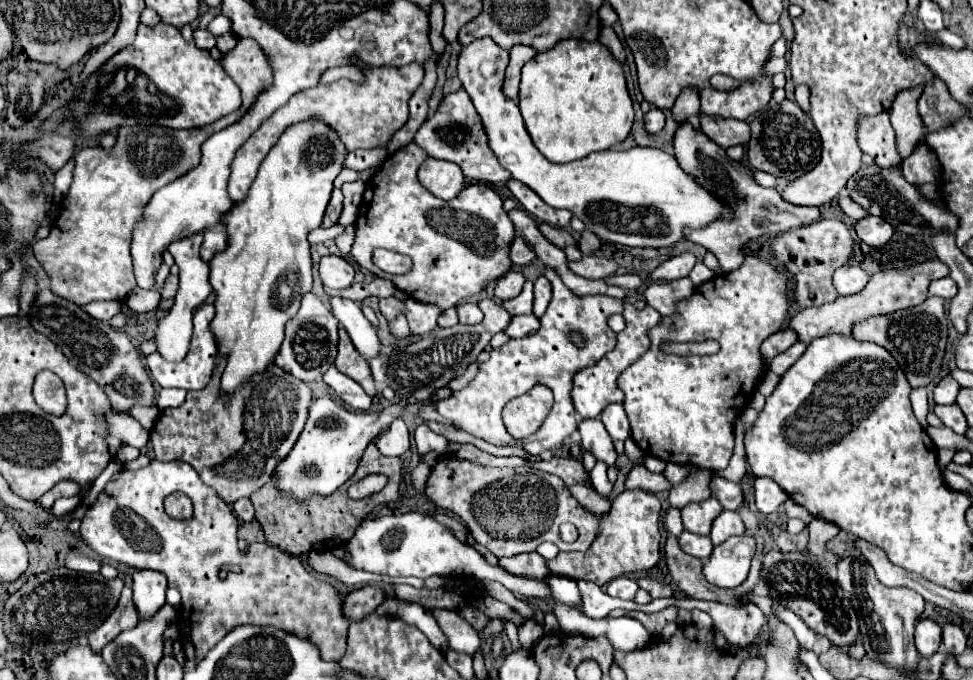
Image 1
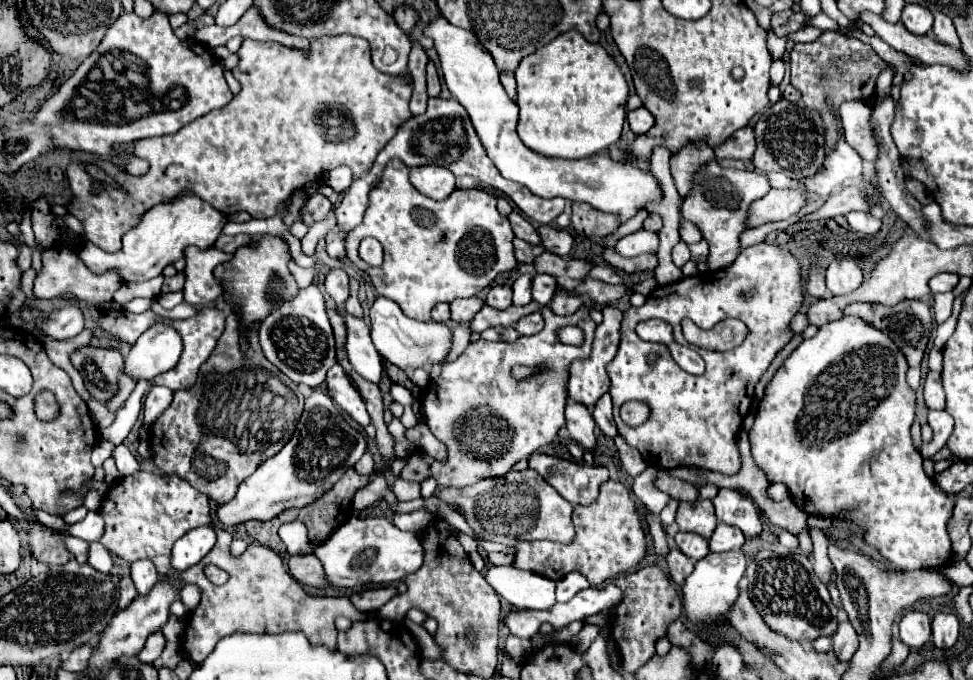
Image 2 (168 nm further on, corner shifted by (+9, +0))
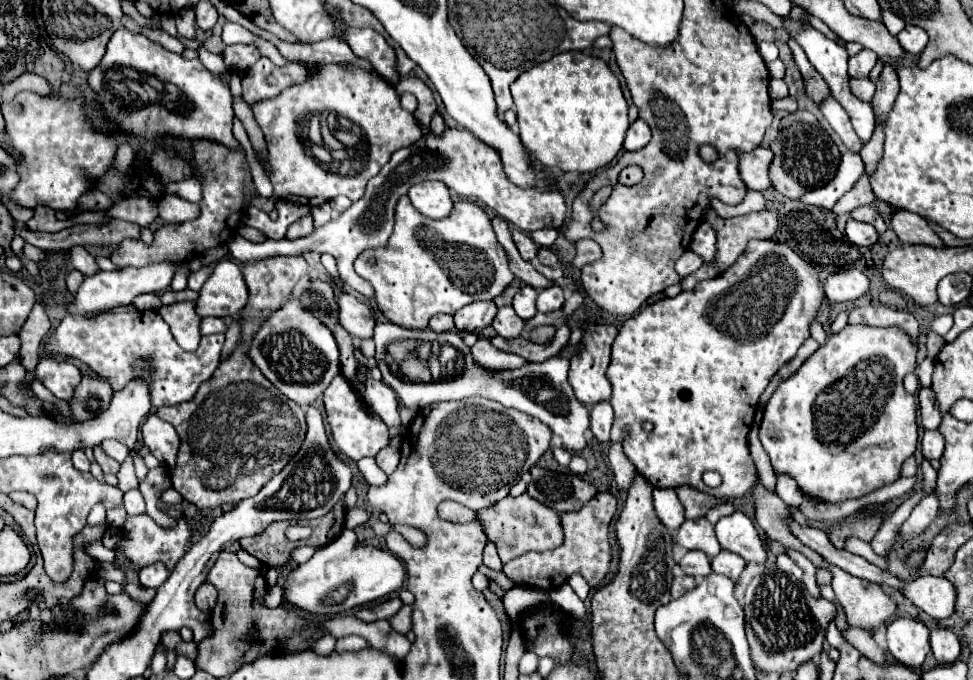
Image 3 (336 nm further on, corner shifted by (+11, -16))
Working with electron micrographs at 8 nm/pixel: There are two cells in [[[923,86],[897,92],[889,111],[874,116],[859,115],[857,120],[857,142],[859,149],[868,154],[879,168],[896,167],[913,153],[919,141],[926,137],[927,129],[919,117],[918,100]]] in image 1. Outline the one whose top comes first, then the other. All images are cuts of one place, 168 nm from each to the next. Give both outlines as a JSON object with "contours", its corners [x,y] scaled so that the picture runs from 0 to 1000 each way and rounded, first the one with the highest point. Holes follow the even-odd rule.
{"contours":[[[[946,126],[922,135],[913,163],[921,196],[921,218],[927,235],[938,225],[938,219],[954,196],[943,163],[943,147],[949,131]]],[[[913,163],[898,171],[883,169],[881,176],[883,219],[892,226],[903,247],[921,246],[927,234],[921,218],[921,196]]]]}

